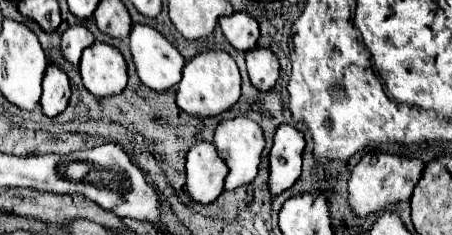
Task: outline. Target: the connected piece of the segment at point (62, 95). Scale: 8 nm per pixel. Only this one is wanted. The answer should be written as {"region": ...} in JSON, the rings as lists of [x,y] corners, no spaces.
{"region":[[[50,65],[46,69],[46,77],[42,81],[42,87],[44,87],[44,93],[40,99],[42,113],[46,117],[60,115],[66,109],[68,99],[70,99],[70,81],[68,81],[66,73],[60,67]]]}

